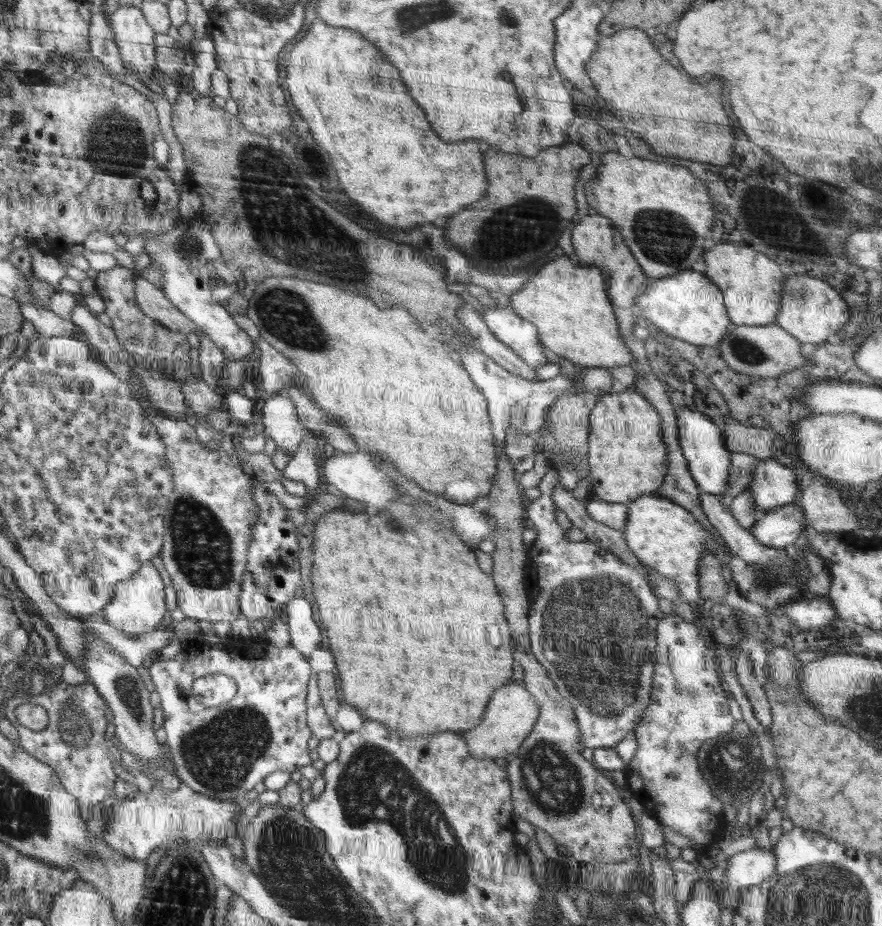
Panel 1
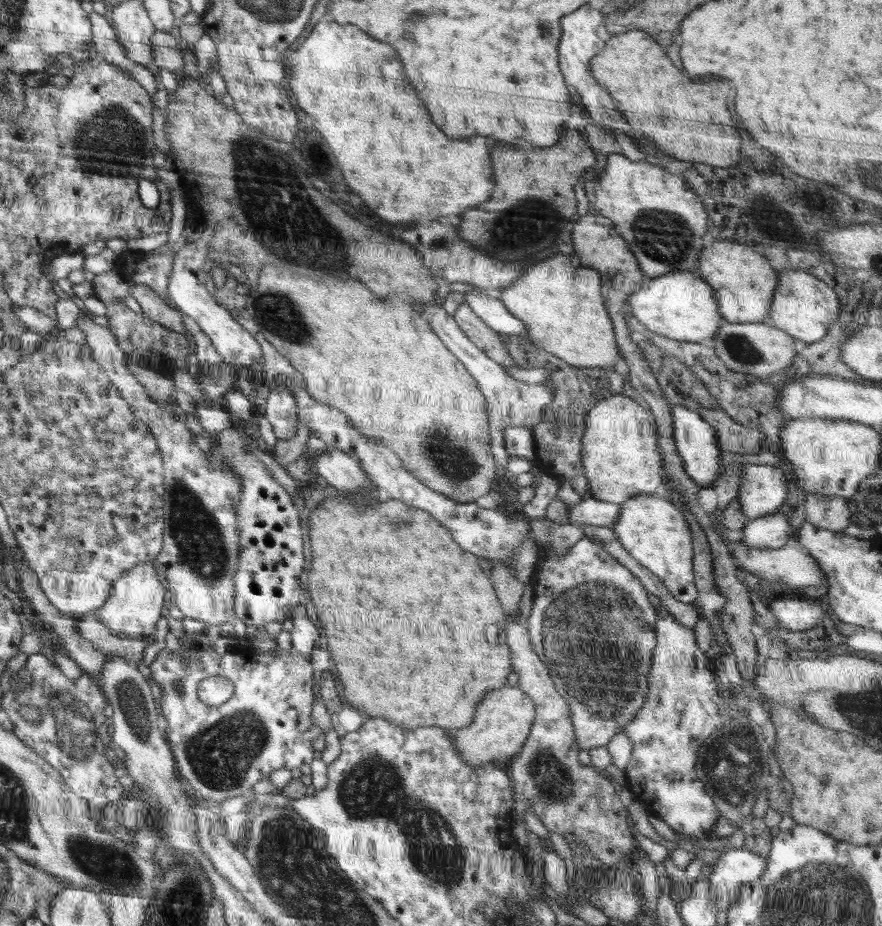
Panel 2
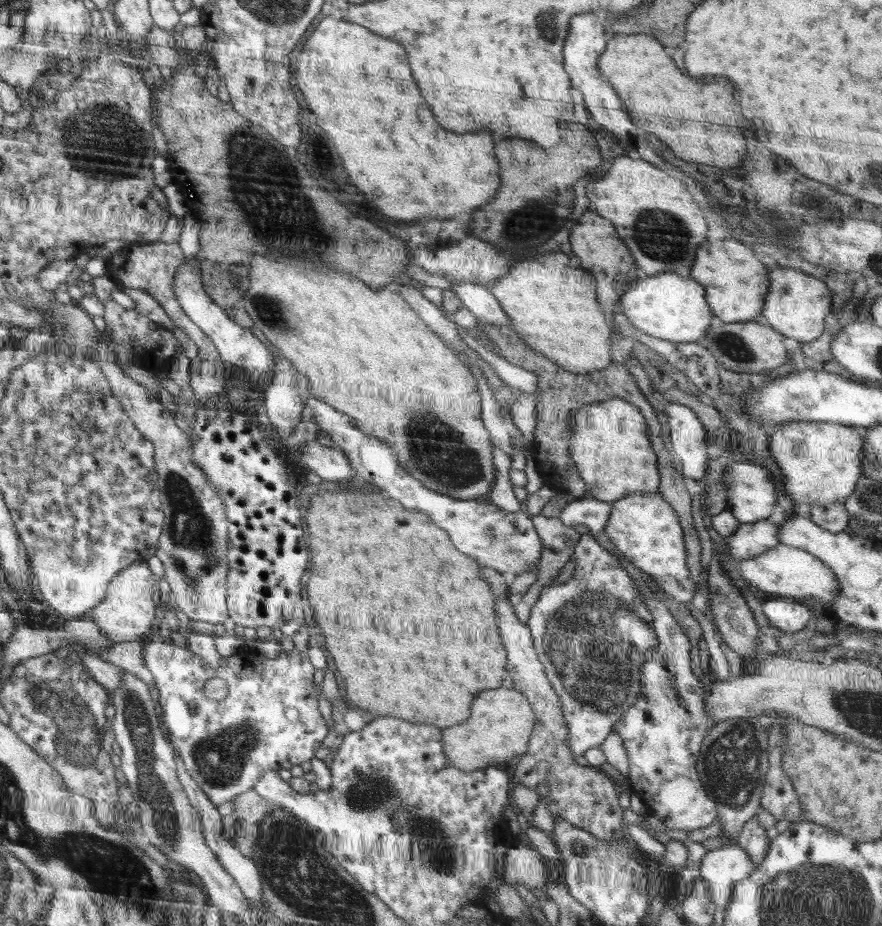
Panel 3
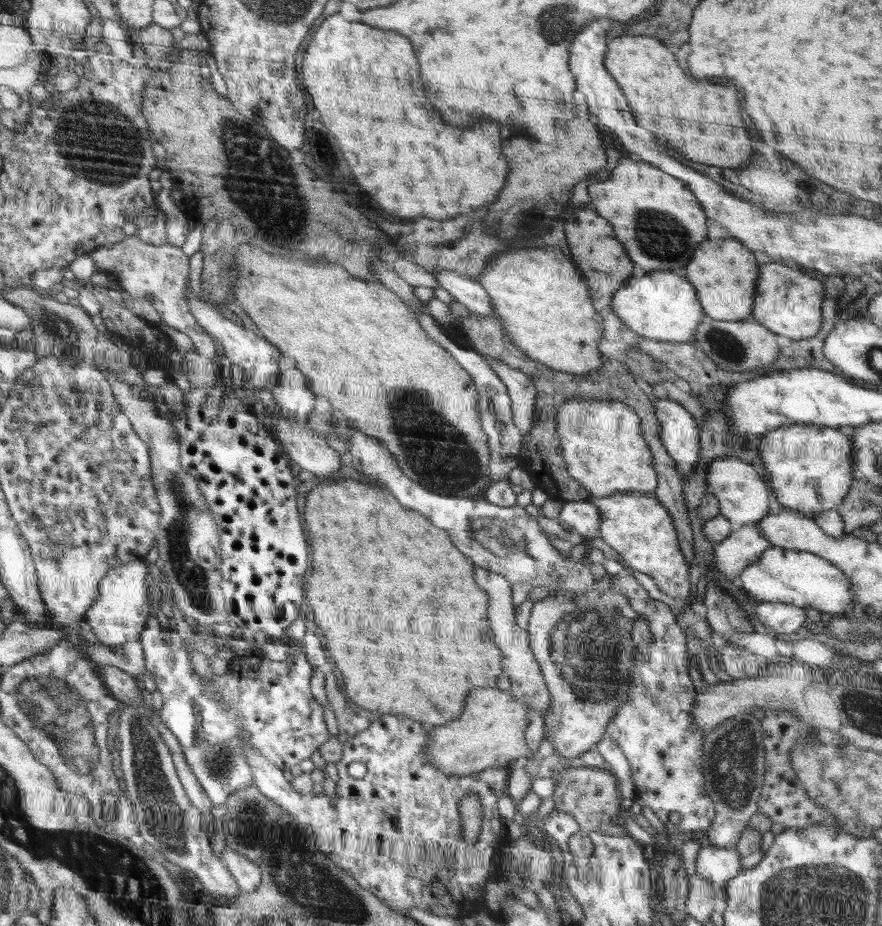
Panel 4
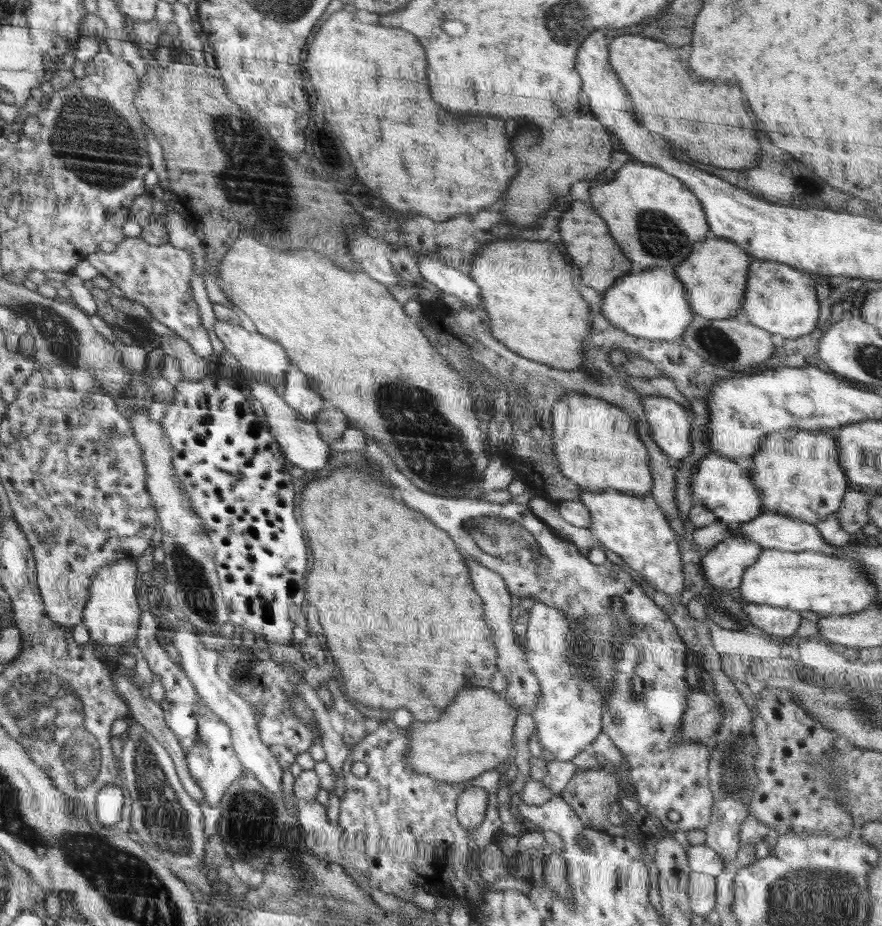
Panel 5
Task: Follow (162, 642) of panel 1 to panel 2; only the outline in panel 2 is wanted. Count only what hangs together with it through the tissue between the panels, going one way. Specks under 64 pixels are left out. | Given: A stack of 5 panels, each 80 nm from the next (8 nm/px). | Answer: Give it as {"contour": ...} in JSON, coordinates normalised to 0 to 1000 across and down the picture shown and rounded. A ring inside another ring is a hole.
{"contour":[[[105,664],[88,666],[88,679],[92,680],[93,690],[109,697],[117,707],[136,710],[156,719],[162,711],[162,704],[167,699],[168,689],[161,687],[154,690],[145,690],[137,685],[129,684],[118,673]]]}

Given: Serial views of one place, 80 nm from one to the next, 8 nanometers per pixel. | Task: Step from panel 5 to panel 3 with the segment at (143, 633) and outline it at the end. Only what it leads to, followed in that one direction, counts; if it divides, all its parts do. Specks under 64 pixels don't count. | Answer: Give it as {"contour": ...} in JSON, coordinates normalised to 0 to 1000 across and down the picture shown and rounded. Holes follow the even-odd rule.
{"contour":[[[172,685],[168,689],[170,693],[168,693],[168,698],[163,700],[163,717],[166,717],[166,721],[172,727],[176,742],[180,745],[180,759],[185,769],[184,785],[197,810],[203,812],[204,819],[207,821],[209,827],[215,835],[217,840],[224,846],[228,854],[236,860],[238,866],[241,866],[246,870],[254,868],[254,866],[264,864],[266,860],[288,851],[294,840],[299,834],[303,834],[303,832],[315,833],[320,832],[320,829],[329,832],[331,827],[341,826],[342,823],[349,823],[356,819],[356,814],[358,814],[358,803],[363,803],[363,801],[370,797],[370,790],[373,788],[367,784],[367,775],[363,773],[361,756],[358,756],[358,752],[356,752],[356,745],[354,745],[354,741],[356,741],[356,739],[354,739],[356,719],[354,719],[351,713],[349,713],[349,704],[336,702],[336,700],[333,700],[330,704],[320,703],[316,706],[315,712],[289,708],[288,706],[287,708],[283,706],[283,711],[279,711],[279,708],[272,710],[269,708],[269,706],[265,706],[260,711],[252,710],[249,720],[247,722],[240,722],[231,712],[224,708],[224,706],[219,706],[212,701],[200,701],[195,694],[186,692],[180,685]],[[239,732],[251,732],[260,741],[259,754],[254,754],[247,758],[236,756],[232,753],[230,743],[232,737]]]}

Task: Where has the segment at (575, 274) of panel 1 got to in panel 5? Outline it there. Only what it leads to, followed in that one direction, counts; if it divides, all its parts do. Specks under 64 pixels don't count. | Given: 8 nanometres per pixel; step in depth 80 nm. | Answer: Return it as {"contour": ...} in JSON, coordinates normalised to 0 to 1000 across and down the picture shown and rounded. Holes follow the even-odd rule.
{"contour":[[[565,259],[550,263],[534,281],[532,299],[544,310],[545,330],[554,343],[557,362],[594,387],[635,398],[658,400],[662,370],[667,369],[669,336],[649,302],[654,290],[644,285],[635,270],[624,261]]]}

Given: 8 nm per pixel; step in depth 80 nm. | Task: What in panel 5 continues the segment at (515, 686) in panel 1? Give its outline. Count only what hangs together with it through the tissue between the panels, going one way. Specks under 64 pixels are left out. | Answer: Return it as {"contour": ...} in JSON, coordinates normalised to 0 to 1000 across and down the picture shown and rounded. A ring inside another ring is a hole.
{"contour":[[[556,741],[526,745],[497,780],[469,780],[466,788],[465,813],[460,822],[475,836],[488,836],[497,844],[524,844],[560,832],[584,810],[583,782],[588,765],[576,760]]]}

